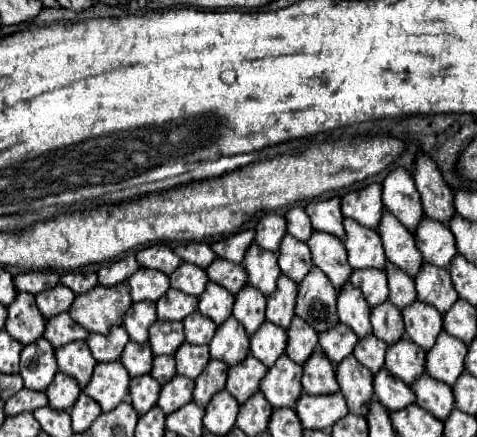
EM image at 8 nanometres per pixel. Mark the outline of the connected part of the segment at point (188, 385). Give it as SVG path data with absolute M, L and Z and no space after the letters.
M174 376L168 384L162 386L158 406L164 410L164 414L172 414L186 406L188 402L192 402L192 392L194 392L192 380L184 376Z

